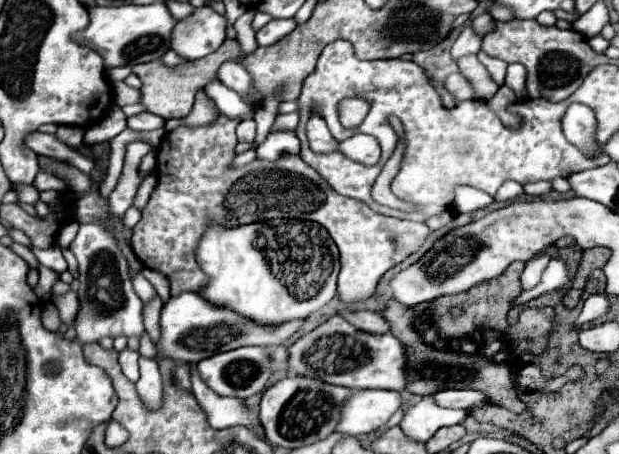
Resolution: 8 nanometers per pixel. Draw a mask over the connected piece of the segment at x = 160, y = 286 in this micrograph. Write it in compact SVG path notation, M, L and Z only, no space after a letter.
M144 269L142 275L154 285L158 297L162 299L162 303L166 303L166 299L170 299L170 283L166 279L166 275L158 273L158 271L152 271L152 269Z

